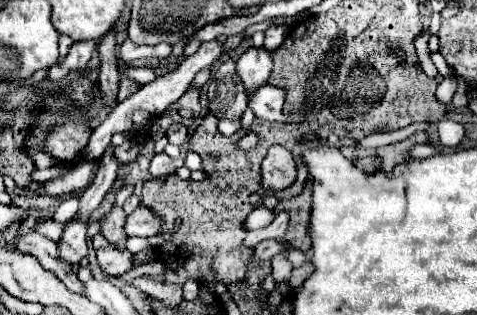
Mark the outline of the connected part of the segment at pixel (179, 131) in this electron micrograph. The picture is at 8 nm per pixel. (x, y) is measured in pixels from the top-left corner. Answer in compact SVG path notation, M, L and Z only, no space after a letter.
M182 123L170 125L170 129L166 131L166 139L168 139L168 143L172 143L172 145L182 145L182 143L188 139L188 129L186 129L186 125L182 125Z

